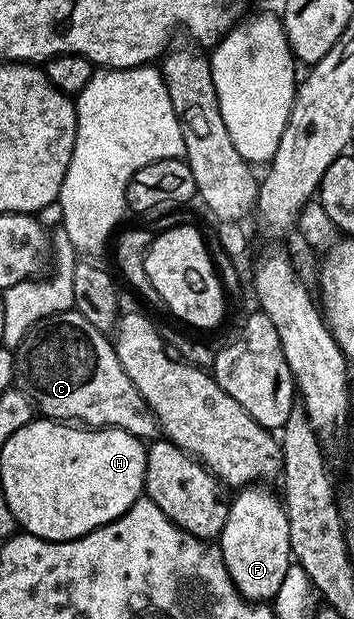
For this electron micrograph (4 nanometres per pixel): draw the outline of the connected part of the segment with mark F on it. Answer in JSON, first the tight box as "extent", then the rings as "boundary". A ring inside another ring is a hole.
{"extent":[217,485,293,603],"boundary":[[[248,485],[230,500],[229,517],[225,517],[225,529],[217,540],[233,585],[252,603],[274,600],[286,571],[293,566],[287,509],[280,496],[267,487]]]}

